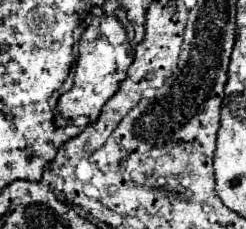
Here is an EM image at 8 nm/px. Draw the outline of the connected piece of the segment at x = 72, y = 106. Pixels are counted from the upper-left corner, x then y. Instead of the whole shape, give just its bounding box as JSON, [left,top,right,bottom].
[58,18,133,122]

